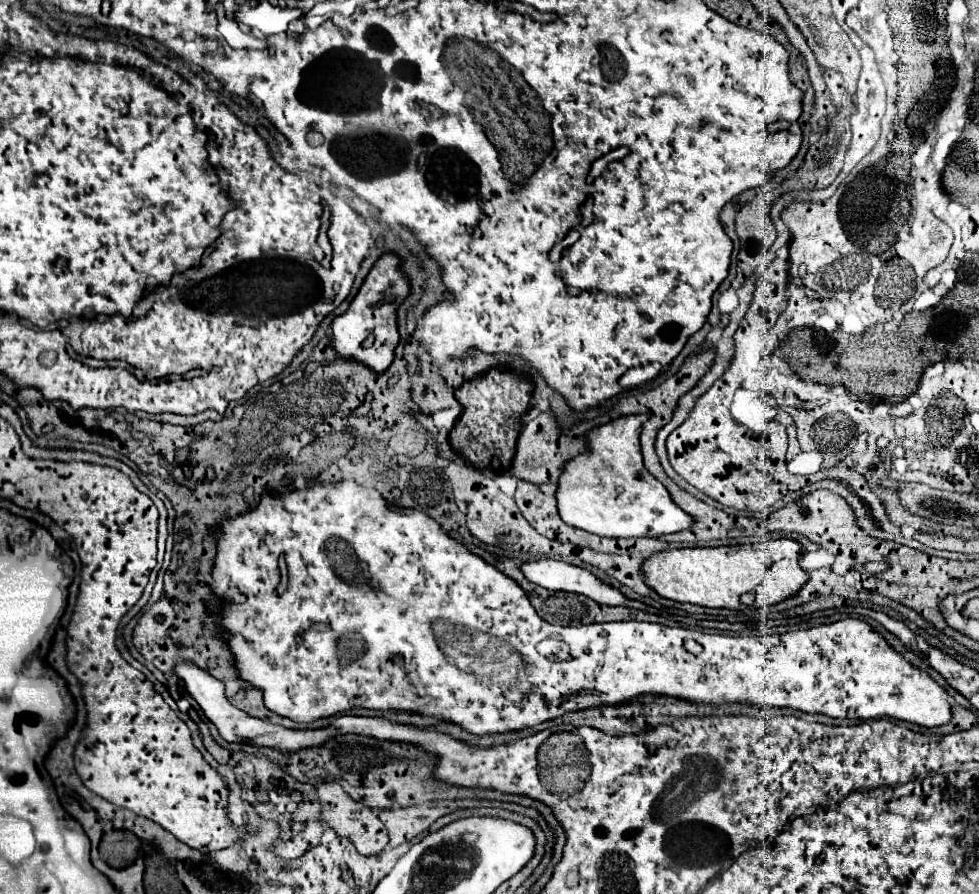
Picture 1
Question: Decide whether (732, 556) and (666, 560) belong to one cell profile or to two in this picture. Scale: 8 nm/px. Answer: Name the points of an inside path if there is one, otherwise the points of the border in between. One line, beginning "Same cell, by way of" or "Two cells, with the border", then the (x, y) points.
Same cell, by way of (732, 559)

